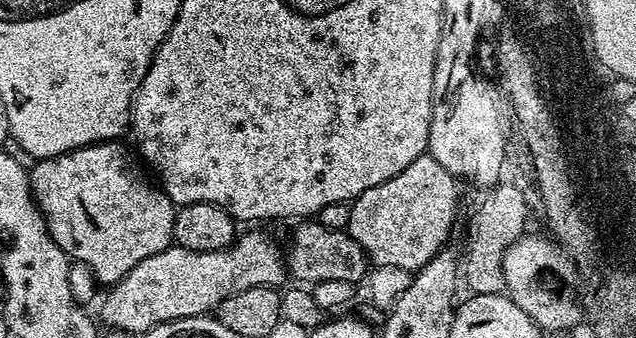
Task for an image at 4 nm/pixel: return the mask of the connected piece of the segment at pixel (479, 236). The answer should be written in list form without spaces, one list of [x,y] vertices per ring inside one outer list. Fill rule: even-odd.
[[[512,184],[497,185],[484,198],[484,203],[472,218],[472,236],[469,238],[468,251],[462,254],[462,282],[469,286],[472,294],[499,294],[505,289],[503,262],[507,250],[526,234],[524,225],[528,222],[529,195],[523,197],[517,193],[518,188]]]

